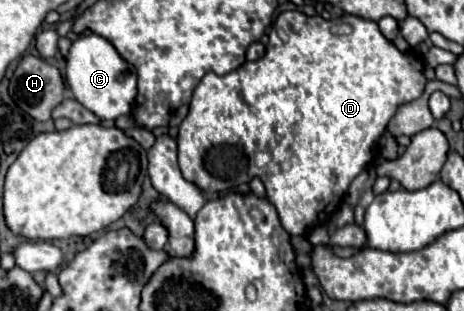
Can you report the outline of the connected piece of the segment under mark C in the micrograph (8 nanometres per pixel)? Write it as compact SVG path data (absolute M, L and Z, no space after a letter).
M99 34L79 36L67 54L65 80L73 98L91 110L101 120L115 120L121 114L129 114L137 96L137 68L129 64L115 46Z

